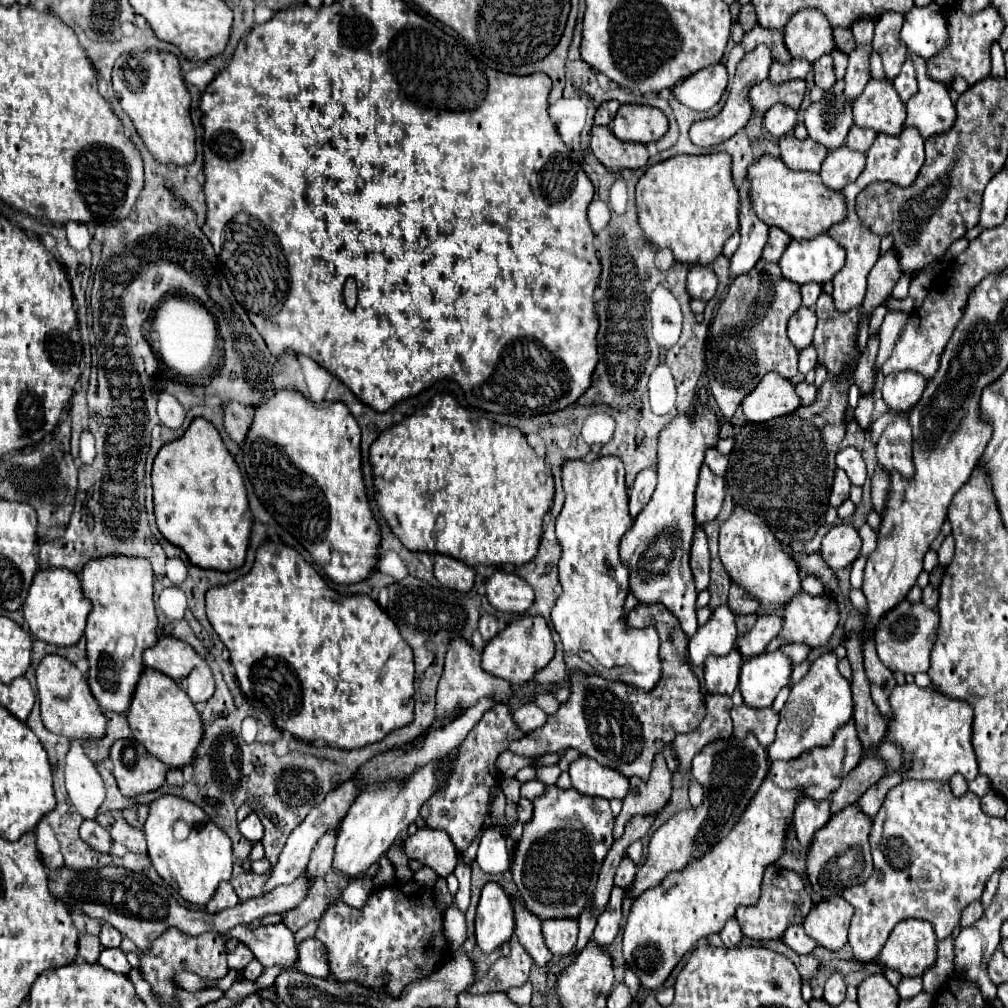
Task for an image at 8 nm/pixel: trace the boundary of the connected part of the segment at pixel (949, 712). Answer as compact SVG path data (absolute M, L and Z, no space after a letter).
M903 684L891 692L889 704L891 718L887 722L885 740L901 748L903 778L949 782L955 774L963 774L965 780L971 782L979 774L975 754L971 752L973 712L967 702L949 700L931 688Z

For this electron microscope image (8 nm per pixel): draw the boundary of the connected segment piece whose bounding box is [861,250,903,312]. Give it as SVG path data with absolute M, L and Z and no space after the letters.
M887 250L875 264L875 268L871 268L869 278L867 278L867 296L863 302L863 310L861 312L871 312L875 306L883 304L893 286L897 284L897 280L903 276L901 264L899 264L899 256L895 250Z

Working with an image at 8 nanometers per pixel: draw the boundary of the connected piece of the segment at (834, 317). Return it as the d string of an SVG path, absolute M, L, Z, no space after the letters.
M821 292L815 312L817 312L817 318L819 318L815 338L813 338L813 346L817 350L817 362L827 368L829 380L845 378L849 384L853 384L853 374L855 374L855 368L857 368L857 360L861 356L859 340L857 340L857 336L859 336L859 310L847 312L847 316L839 316L839 312L835 312L831 294Z

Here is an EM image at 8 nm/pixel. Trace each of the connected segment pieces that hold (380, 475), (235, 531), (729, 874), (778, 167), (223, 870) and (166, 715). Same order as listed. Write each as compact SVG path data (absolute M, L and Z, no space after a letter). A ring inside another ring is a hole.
M437 394L433 400L413 416L405 418L399 424L389 426L373 444L369 450L369 462L373 468L373 488L375 488L375 502L381 512L381 516L387 520L391 530L397 534L397 538L403 542L405 548L413 552L435 552L435 554L445 554L451 558L457 558L465 562L467 566L477 566L477 564L513 564L513 566L523 566L529 560L533 560L539 540L541 540L541 526L543 526L543 516L553 504L553 476L549 466L545 464L543 458L535 454L535 450L527 444L525 436L513 428L513 426L501 426L493 420L487 418L473 418L473 412L465 410L453 394Z
M193 418L181 438L163 444L153 460L151 478L155 520L165 540L185 550L201 568L229 572L245 562L253 516L241 472L211 422Z
M851 720L851 724L837 732L831 746L813 748L809 750L809 756L771 764L767 780L763 780L755 800L751 800L747 812L743 812L739 824L735 824L729 836L719 840L707 856L693 860L683 874L675 872L667 876L659 888L647 890L633 902L623 932L623 956L625 964L641 982L641 994L661 988L671 970L701 938L723 930L725 922L735 916L739 904L755 904L755 900L759 900L763 870L783 852L785 828L791 822L797 794L805 792L817 800L827 798L835 788L839 788L841 778L849 774L859 760L861 744Z
M763 154L761 158L753 160L753 164L747 168L747 180L749 180L751 210L767 226L777 226L769 228L769 240L761 254L763 260L767 262L777 262L779 256L783 254L783 248L787 248L787 244L791 242L791 238L819 236L845 216L845 200L841 192L831 192L821 182L819 174L795 172L787 168L781 158L773 158L771 154Z
M165 794L159 796L149 804L149 816L143 826L149 858L157 874L179 892L179 896L185 902L191 904L207 904L217 886L225 880L231 880L233 872L233 844L231 838L215 824L211 824L211 818L193 802L181 796ZM177 820L183 820L189 824L191 832L185 840L177 840L173 836L173 826Z
M143 668L139 676L127 710L127 722L135 740L139 740L149 754L157 756L171 768L181 768L191 762L195 758L195 748L203 738L201 718L189 696L169 676L163 676L153 668Z

